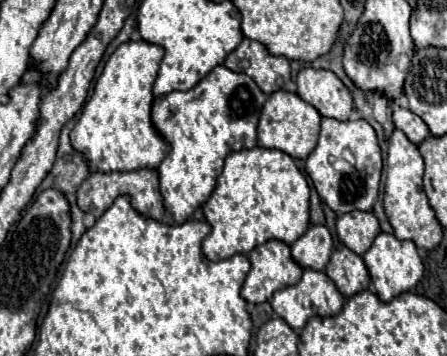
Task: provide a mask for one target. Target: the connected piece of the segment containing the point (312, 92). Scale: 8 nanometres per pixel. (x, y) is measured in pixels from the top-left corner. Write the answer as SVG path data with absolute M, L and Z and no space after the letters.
M302 69L296 79L298 97L310 103L322 117L346 121L354 109L352 97L342 81L324 69Z

